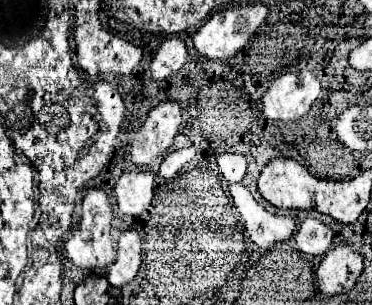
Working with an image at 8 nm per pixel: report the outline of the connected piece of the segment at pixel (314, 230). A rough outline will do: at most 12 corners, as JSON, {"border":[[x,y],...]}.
{"border":[[315,218],[297,232],[297,250],[325,256],[333,232]]}

